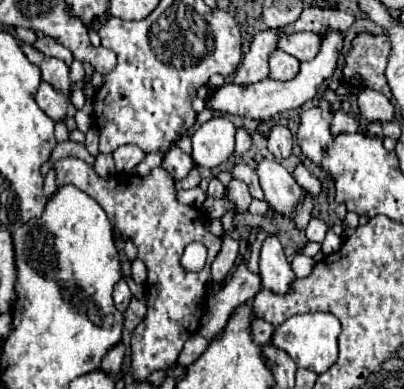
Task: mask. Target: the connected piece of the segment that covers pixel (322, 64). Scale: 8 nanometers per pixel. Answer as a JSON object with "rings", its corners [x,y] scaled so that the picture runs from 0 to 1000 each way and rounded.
{"rings":[[[809,75],[809,80],[795,85],[795,126],[790,126],[790,136],[780,141],[780,152],[745,162],[740,188],[730,193],[730,203],[691,213],[691,208],[661,198],[661,203],[651,203],[651,208],[641,208],[631,219],[616,219],[616,224],[592,224],[592,219],[567,213],[567,219],[552,219],[547,229],[527,234],[527,244],[512,260],[512,270],[527,275],[542,290],[621,301],[621,306],[671,306],[686,290],[740,280],[745,270],[770,260],[785,244],[785,234],[800,219],[800,208],[809,208],[829,188],[829,177],[839,167],[844,126],[849,126],[849,100],[854,100],[849,80]]]}

